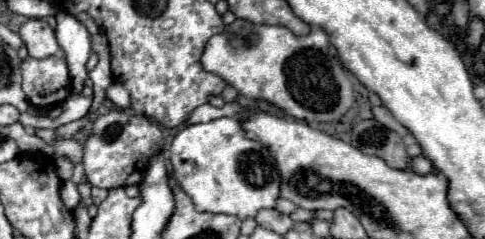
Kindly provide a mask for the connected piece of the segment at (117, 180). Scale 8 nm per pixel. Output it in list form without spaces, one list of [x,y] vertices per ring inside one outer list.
[[[111,109],[95,119],[89,139],[85,141],[83,167],[89,183],[101,189],[115,189],[131,183],[139,183],[143,173],[139,173],[139,159],[151,161],[163,149],[161,127],[145,115],[129,115],[121,109]]]

